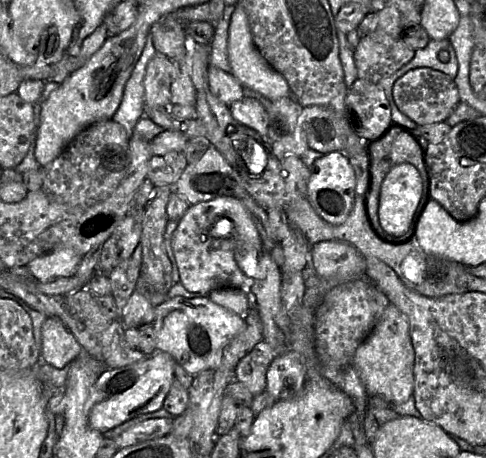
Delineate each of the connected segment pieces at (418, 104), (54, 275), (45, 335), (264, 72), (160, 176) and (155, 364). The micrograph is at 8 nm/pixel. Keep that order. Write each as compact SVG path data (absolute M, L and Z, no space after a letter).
M428 67L412 69L398 78L393 85L392 94L399 111L418 126L445 122L460 102L454 80Z
M57 248L38 256L30 261L26 267L31 272L33 280L45 283L73 275L81 260L81 255L75 250L71 248Z
M55 317L45 319L41 336L41 360L54 367L68 366L83 350L67 327Z
M236 4L231 17L228 40L228 60L230 72L245 88L258 92L270 101L291 96L286 79L274 70L254 44L248 15L244 7Z
M172 151L163 156L151 156L146 178L154 186L168 185L173 187L187 166L182 151Z
M156 351L136 363L109 368L95 383L95 401L88 415L89 425L101 433L134 417L162 409L163 402L174 380L174 358L164 351Z

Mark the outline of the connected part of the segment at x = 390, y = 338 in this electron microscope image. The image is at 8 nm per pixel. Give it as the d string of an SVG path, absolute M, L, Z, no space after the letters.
M393 304L385 309L381 319L357 348L352 366L369 396L380 396L388 404L403 403L414 388L415 351L406 316Z

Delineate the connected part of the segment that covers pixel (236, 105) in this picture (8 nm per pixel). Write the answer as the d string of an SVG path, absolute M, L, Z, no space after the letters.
M244 96L228 106L231 115L241 124L267 138L269 118L266 109L257 99Z

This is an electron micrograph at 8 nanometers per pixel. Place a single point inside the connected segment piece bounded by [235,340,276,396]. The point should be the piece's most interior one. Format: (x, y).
(251, 370)

